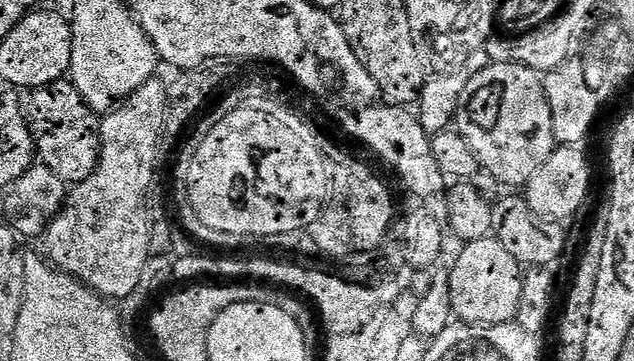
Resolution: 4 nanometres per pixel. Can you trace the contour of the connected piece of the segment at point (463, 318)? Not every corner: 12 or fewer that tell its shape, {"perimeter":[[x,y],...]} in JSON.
{"perimeter":[[472,240],[450,277],[464,324],[517,317],[523,269],[499,240]]}

